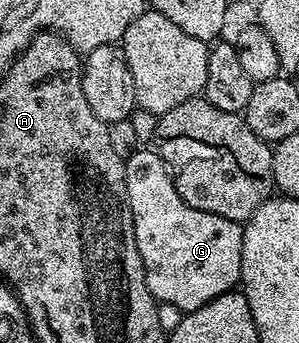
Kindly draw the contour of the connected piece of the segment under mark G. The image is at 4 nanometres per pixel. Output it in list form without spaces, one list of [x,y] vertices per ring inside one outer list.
[[[155,150],[130,154],[125,160],[125,181],[135,246],[145,267],[145,281],[158,304],[179,306],[182,314],[194,312],[238,287],[245,233],[238,221],[187,206],[175,186],[169,165]]]

